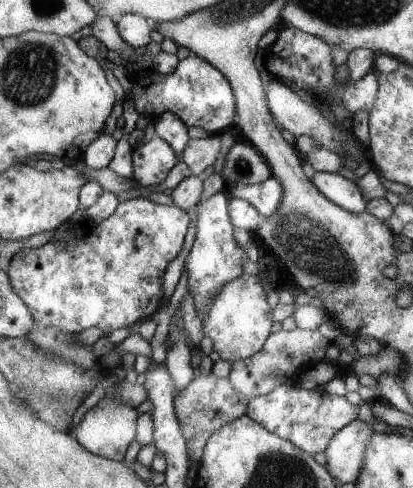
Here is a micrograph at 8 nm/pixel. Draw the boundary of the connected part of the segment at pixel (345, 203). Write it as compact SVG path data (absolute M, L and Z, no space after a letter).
M315 171L312 182L319 192L327 197L327 200L352 213L363 212L369 206L369 202L366 202L361 194L360 188L343 175Z

